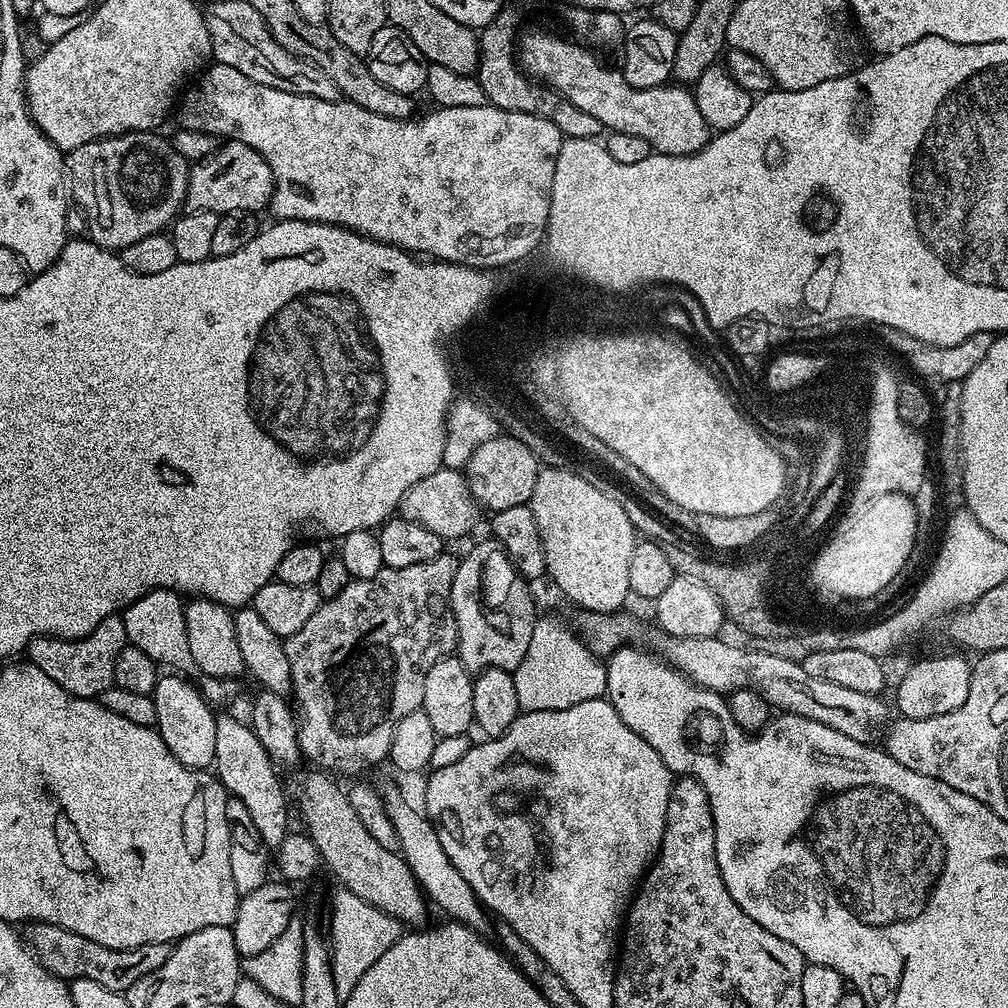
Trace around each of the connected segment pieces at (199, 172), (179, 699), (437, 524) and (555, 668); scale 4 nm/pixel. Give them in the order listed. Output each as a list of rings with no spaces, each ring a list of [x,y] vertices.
[[[229,140],[221,143],[214,154],[205,160],[195,161],[188,170],[188,193],[184,199],[184,208],[189,212],[219,212],[230,210],[250,210],[260,214],[271,205],[274,190],[274,174],[254,150],[254,146],[246,146],[246,142]]]
[[[180,674],[161,675],[156,682],[156,689],[152,691],[152,701],[156,711],[156,723],[154,725],[159,732],[162,742],[188,768],[208,770],[213,767],[214,758],[214,726],[217,713],[213,705],[204,699],[199,687],[191,679]]]
[[[437,466],[422,478],[422,482],[414,482],[414,486],[406,490],[398,512],[404,519],[418,522],[418,526],[426,526],[426,530],[438,534],[446,542],[452,542],[462,539],[475,526],[478,505],[470,494],[463,471]]]
[[[537,619],[534,634],[530,634],[530,647],[526,650],[526,658],[522,658],[522,662],[514,670],[514,690],[518,692],[518,702],[523,711],[569,708],[578,706],[578,702],[599,700],[607,693],[608,669],[605,661],[591,652],[579,635],[571,627],[569,628],[560,620]]]

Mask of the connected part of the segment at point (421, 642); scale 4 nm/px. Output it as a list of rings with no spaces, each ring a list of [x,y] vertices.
[[[441,554],[438,558],[430,558],[430,562],[418,562],[418,566],[402,566],[401,568],[385,568],[374,578],[365,580],[349,579],[346,587],[336,596],[327,597],[321,603],[314,615],[307,620],[306,626],[298,630],[298,634],[287,637],[284,640],[286,658],[290,664],[290,678],[292,679],[291,695],[296,696],[295,707],[298,709],[299,724],[298,735],[300,751],[303,759],[313,760],[315,767],[320,770],[327,770],[329,773],[354,772],[358,768],[364,768],[367,764],[376,764],[388,760],[390,742],[394,738],[394,726],[406,718],[406,714],[421,711],[424,702],[424,691],[426,690],[426,674],[434,662],[438,662],[444,656],[453,655],[456,652],[456,619],[452,613],[452,587],[454,586],[454,574],[458,570],[460,560],[457,557]]]

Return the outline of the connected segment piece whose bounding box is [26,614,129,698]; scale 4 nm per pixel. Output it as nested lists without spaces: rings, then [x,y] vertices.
[[[120,614],[108,616],[90,634],[77,640],[60,640],[57,636],[36,636],[26,649],[27,659],[38,670],[44,671],[48,677],[54,678],[62,690],[75,696],[99,698],[107,688],[113,687],[114,662],[118,662],[118,654],[129,643],[126,627]]]

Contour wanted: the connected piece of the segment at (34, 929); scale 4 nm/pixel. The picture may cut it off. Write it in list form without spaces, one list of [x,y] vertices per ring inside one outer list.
[[[29,923],[22,932],[23,939],[36,956],[38,963],[58,979],[71,982],[78,978],[86,978],[90,982],[98,982],[98,986],[106,986],[106,990],[127,993],[138,978],[144,978],[162,962],[166,962],[170,951],[166,944],[147,944],[134,946],[130,950],[114,950],[110,946],[98,946],[98,942],[90,942],[90,938],[82,938],[82,934],[74,934],[57,924]]]

